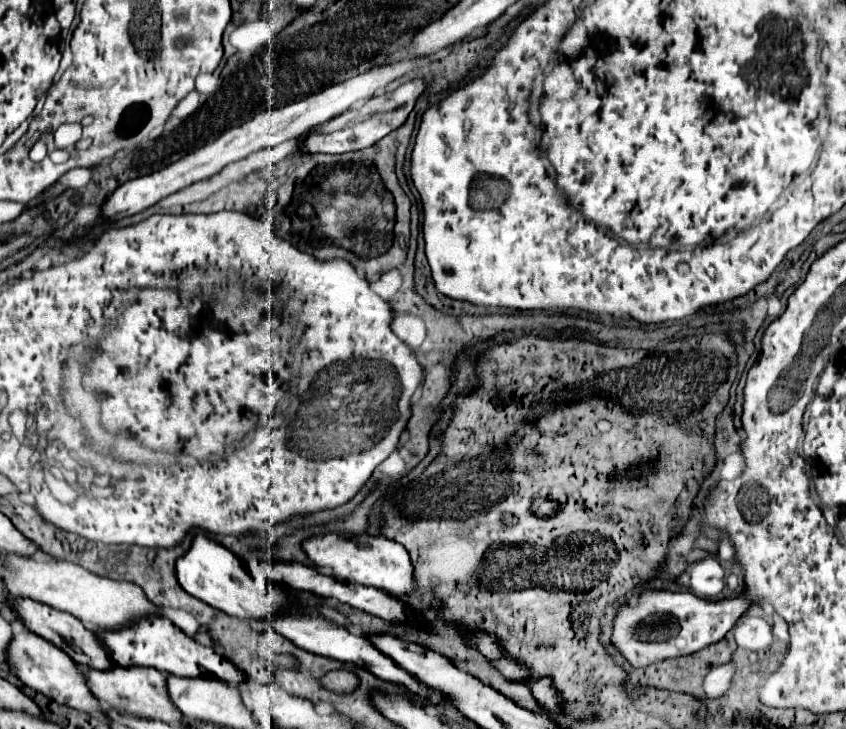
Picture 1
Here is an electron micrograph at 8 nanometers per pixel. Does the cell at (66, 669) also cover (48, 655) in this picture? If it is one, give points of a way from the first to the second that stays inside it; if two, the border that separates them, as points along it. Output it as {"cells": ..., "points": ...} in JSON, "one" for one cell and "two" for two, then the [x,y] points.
{"cells":"one","points":[[57,662]]}

